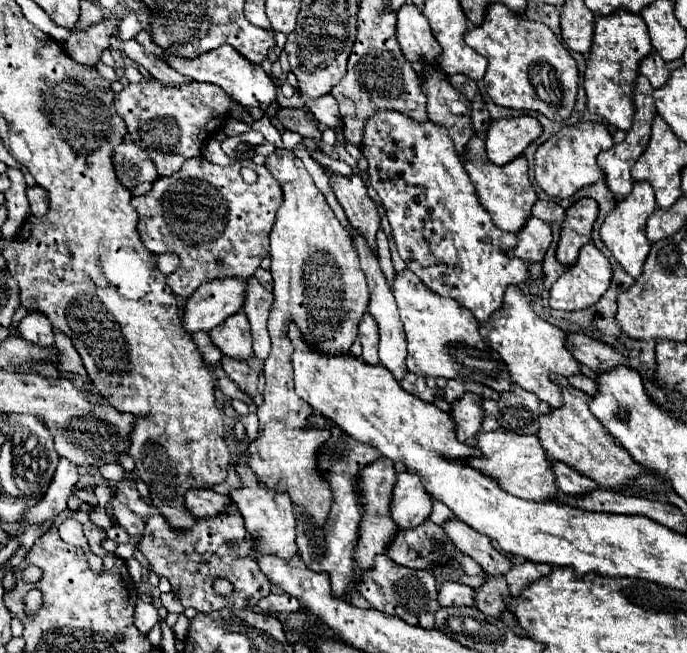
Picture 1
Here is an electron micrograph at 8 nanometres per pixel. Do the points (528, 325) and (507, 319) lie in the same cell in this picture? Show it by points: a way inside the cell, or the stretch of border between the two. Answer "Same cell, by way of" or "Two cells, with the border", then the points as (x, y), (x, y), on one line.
Same cell, by way of (521, 316)

